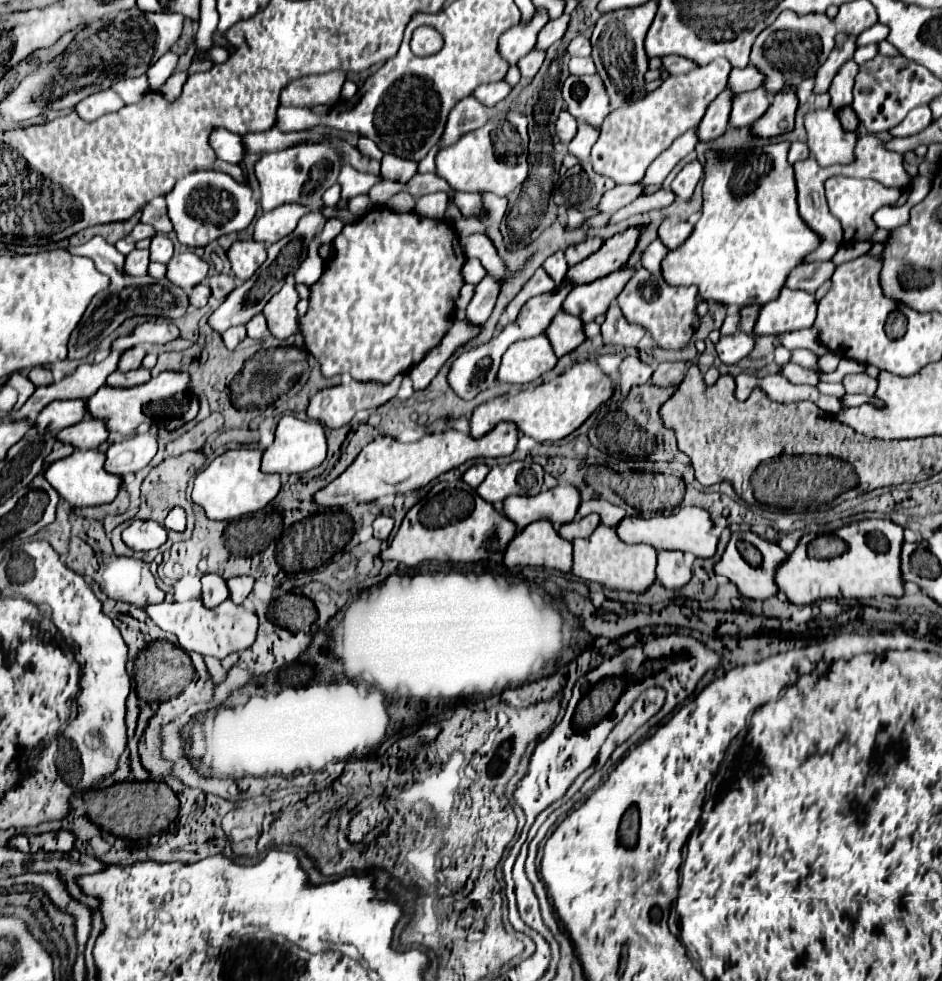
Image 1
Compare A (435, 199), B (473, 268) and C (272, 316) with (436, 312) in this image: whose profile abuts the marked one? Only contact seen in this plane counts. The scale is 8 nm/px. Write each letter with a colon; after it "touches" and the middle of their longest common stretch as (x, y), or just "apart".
A: touches (427, 217)
B: touches (461, 271)
C: touches (300, 324)

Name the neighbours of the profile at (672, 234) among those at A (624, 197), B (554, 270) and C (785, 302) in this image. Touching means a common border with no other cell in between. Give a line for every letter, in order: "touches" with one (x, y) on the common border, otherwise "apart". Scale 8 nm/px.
A: apart
B: apart
C: apart

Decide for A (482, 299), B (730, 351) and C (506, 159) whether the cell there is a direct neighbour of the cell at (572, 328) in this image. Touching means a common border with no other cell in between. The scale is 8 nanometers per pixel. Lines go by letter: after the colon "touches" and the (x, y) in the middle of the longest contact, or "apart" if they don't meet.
A: apart
B: apart
C: apart

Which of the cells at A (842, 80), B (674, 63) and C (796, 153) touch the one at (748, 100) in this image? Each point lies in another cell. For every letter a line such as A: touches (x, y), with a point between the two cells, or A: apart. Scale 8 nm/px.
A: apart
B: apart
C: apart

